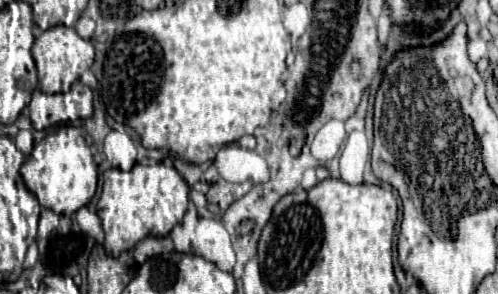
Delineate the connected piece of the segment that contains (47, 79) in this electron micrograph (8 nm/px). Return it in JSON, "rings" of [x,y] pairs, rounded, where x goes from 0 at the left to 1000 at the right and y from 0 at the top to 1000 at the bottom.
{"rings":[[[112,85],[92,99],[64,160],[64,194],[72,207],[76,296],[88,316],[129,316],[141,289],[161,269],[169,241],[177,241],[189,214],[189,153],[165,133],[149,92]]]}

